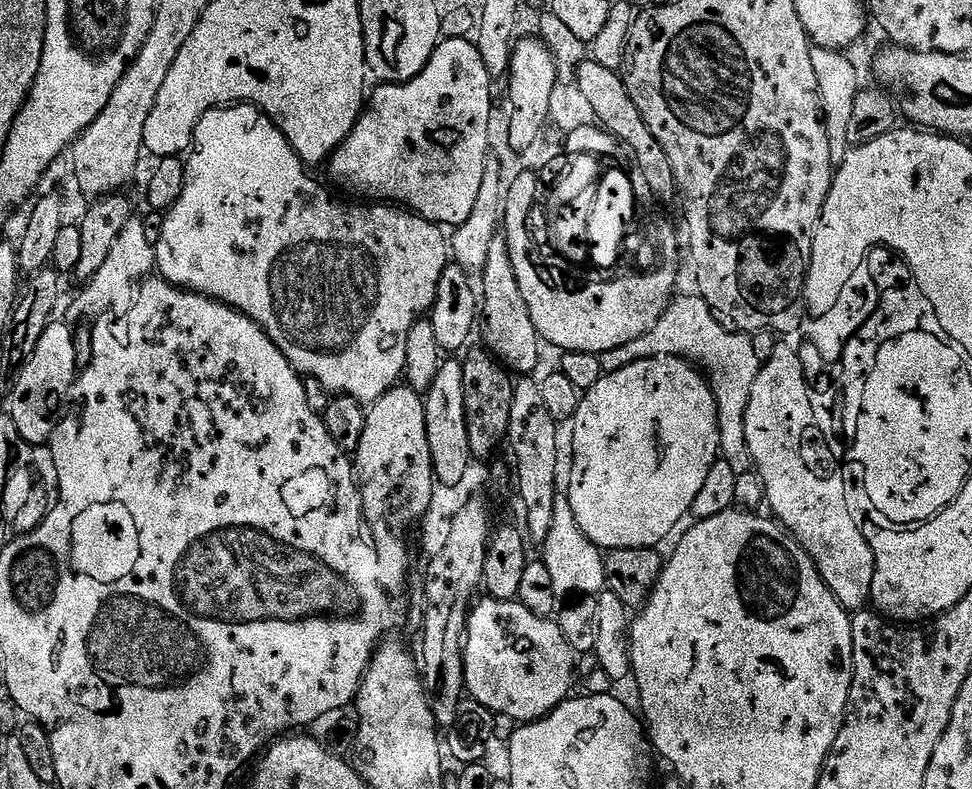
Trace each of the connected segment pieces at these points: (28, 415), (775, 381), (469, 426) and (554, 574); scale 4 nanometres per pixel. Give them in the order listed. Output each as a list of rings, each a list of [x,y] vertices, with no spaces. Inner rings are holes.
[[[59,322],[48,324],[42,338],[38,338],[38,346],[34,346],[34,354],[30,354],[16,372],[16,381],[11,381],[10,391],[6,396],[6,412],[14,418],[18,434],[29,446],[47,445],[51,441],[58,423],[56,411],[63,406],[64,399],[73,391],[78,375],[74,340],[71,327],[67,328]]]
[[[780,338],[769,360],[761,363],[758,378],[754,378],[754,390],[750,390],[750,402],[746,406],[746,446],[755,471],[759,472],[762,482],[766,482],[766,504],[772,507],[771,515],[791,532],[806,554],[810,554],[818,574],[822,574],[825,586],[832,591],[836,601],[845,610],[860,610],[872,598],[874,554],[866,538],[862,538],[862,530],[858,530],[858,522],[854,522],[850,506],[846,506],[846,482],[841,461],[833,448],[825,446],[824,440],[820,440],[820,432],[812,428],[814,410],[810,406],[800,350],[799,343]]]
[[[480,346],[474,348],[467,353],[469,356],[463,357],[462,360],[465,374],[466,431],[469,434],[473,457],[484,462],[499,444],[503,445],[507,441],[510,426],[510,402],[514,402],[514,380],[511,380],[513,377],[508,368],[491,352]]]
[[[557,491],[554,502],[554,526],[550,526],[550,534],[542,542],[542,548],[544,548],[542,559],[546,570],[550,570],[550,579],[554,581],[554,594],[558,598],[568,598],[573,594],[596,596],[605,591],[605,553],[594,542],[590,542],[586,534],[582,534],[578,518],[574,518],[574,510],[570,510],[567,491]],[[571,592],[576,593],[571,594]]]

